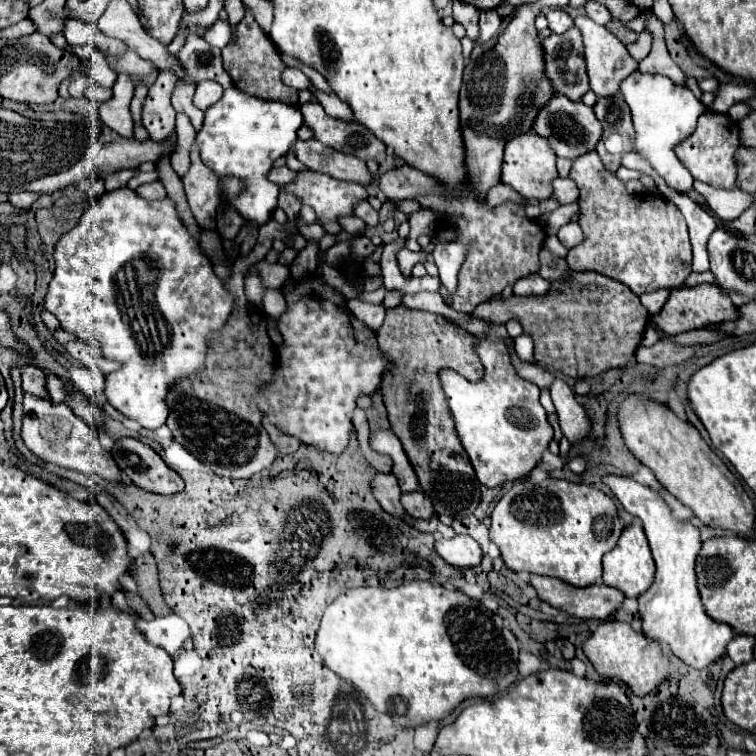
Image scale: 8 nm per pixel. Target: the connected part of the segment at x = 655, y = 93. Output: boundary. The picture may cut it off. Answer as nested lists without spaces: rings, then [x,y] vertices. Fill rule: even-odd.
[[[634,71],[634,75],[622,83],[620,93],[632,111],[636,151],[640,151],[652,163],[652,167],[666,179],[670,187],[680,193],[688,193],[693,188],[694,178],[674,153],[674,145],[694,133],[696,119],[704,113],[704,105],[688,87],[676,85],[664,75],[644,75],[640,71]]]

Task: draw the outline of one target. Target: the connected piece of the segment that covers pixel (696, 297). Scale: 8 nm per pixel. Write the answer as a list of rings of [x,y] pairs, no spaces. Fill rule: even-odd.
[[[712,283],[674,289],[670,299],[662,307],[662,311],[650,317],[650,321],[656,323],[656,327],[666,335],[678,335],[678,333],[692,331],[692,329],[704,329],[704,327],[734,321],[734,319],[738,319],[738,307],[718,285],[712,285]]]

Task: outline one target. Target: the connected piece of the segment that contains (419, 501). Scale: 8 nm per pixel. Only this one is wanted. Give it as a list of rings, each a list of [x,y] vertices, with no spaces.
[[[422,491],[402,495],[402,505],[404,505],[406,513],[414,519],[432,519],[432,517],[436,517],[436,511],[434,511],[434,505],[432,505],[430,497]]]

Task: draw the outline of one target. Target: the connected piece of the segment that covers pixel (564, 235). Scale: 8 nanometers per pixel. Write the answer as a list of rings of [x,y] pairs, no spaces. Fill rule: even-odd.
[[[570,221],[568,225],[564,225],[560,231],[558,231],[558,239],[564,247],[572,249],[576,245],[580,245],[584,241],[584,233],[580,229],[580,225],[576,221]]]

